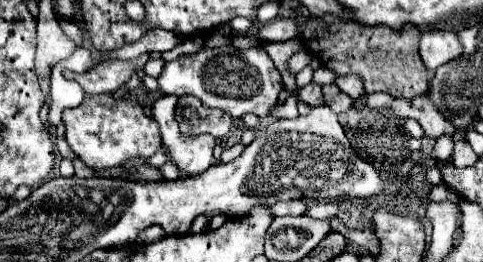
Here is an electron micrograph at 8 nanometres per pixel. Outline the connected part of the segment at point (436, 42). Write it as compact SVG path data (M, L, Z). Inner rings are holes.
M434 29L424 31L420 39L420 57L428 69L438 69L440 65L454 61L462 55L462 43L454 31Z

